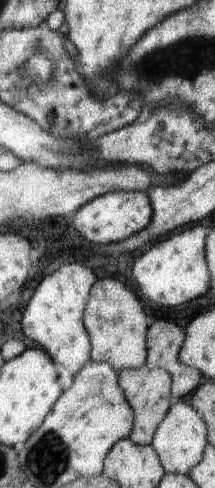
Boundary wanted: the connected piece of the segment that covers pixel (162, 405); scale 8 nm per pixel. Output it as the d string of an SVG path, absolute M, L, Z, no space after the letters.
M145 364L138 369L120 370L118 383L134 412L134 425L129 438L138 445L151 445L159 423L173 403L171 375L165 369L150 369Z

